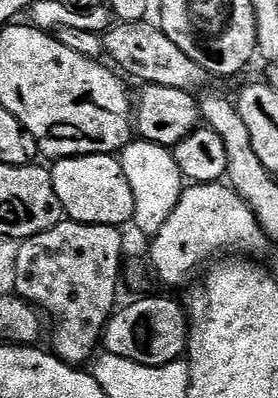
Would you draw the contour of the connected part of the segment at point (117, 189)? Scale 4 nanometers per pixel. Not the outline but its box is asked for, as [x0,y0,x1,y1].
[50,154,134,228]

